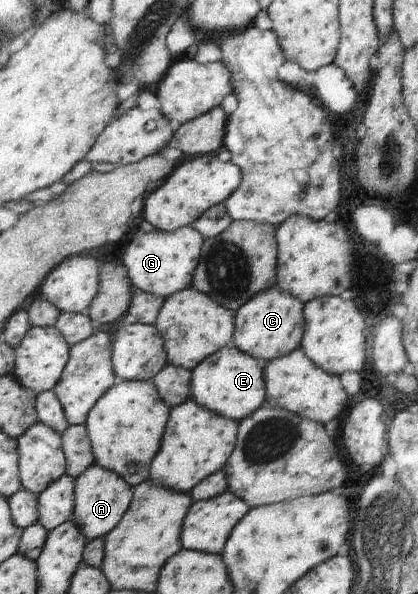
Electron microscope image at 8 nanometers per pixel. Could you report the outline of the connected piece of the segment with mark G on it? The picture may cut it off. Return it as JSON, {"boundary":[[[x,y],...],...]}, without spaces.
{"boundary":[[[191,226],[184,227],[178,232],[138,231],[127,248],[122,263],[128,267],[134,288],[168,299],[193,287],[195,272],[202,261],[205,243],[203,235]]]}

